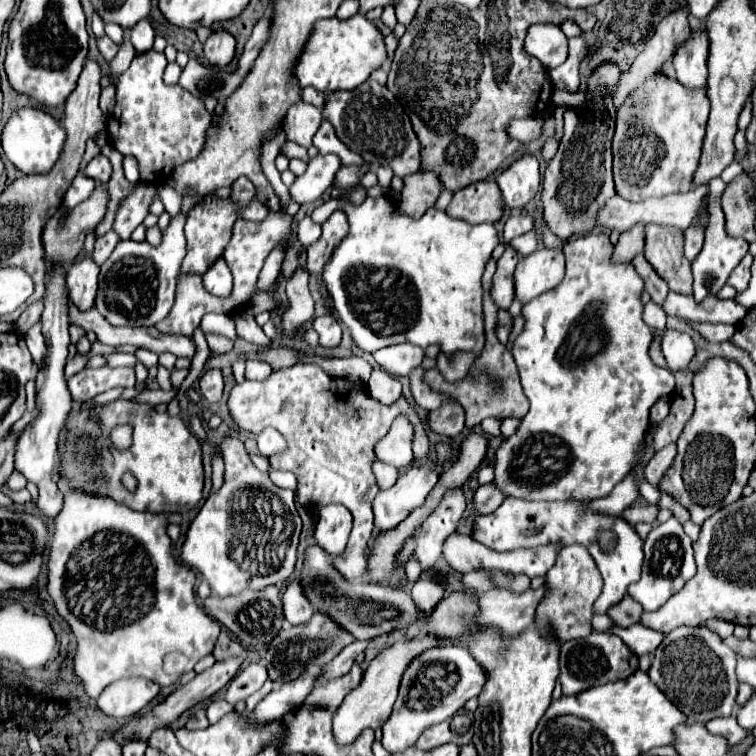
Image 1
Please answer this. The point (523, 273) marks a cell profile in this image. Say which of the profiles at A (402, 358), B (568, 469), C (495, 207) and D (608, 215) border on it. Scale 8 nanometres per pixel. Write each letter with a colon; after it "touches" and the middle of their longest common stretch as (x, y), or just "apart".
A: apart
B: touches (553, 286)
C: apart
D: apart

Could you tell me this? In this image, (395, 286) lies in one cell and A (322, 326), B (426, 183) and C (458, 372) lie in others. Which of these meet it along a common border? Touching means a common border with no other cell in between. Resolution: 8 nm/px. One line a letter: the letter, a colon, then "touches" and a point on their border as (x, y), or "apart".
A: touches (337, 319)
B: touches (408, 214)
C: touches (460, 351)

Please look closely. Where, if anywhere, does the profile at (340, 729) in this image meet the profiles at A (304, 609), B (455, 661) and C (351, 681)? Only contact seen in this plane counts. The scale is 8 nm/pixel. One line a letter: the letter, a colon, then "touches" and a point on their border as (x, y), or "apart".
A: apart
B: touches (406, 669)
C: touches (349, 692)

